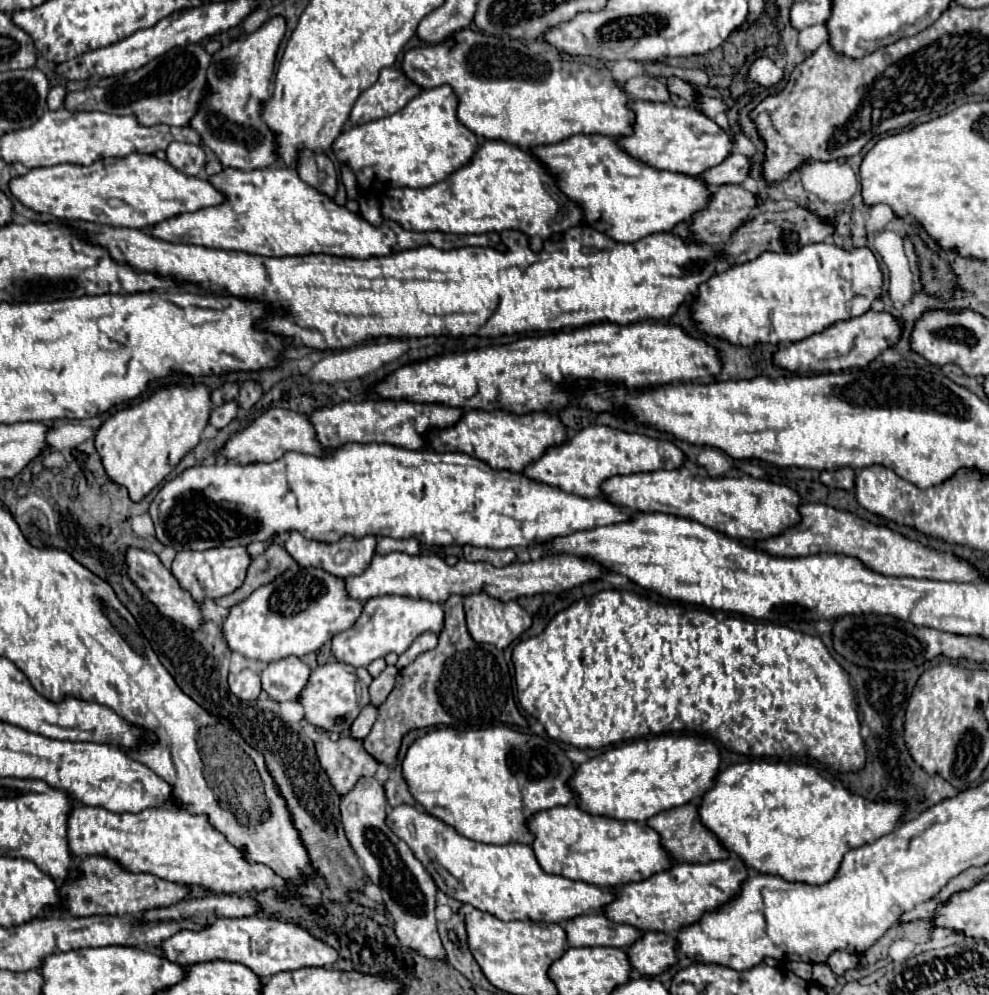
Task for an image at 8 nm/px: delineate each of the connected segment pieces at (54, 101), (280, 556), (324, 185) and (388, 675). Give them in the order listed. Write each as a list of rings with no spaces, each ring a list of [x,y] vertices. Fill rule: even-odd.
[[[52,86],[50,92],[48,92],[48,108],[58,110],[62,106],[62,102],[64,102],[64,96],[66,96],[64,86]]]
[[[270,544],[262,556],[258,556],[258,558],[252,560],[250,570],[248,570],[246,584],[240,586],[238,590],[234,590],[234,594],[228,594],[226,598],[220,598],[218,604],[224,606],[224,608],[232,608],[234,604],[246,600],[246,596],[248,596],[252,590],[256,590],[256,588],[260,588],[260,586],[272,582],[274,578],[278,578],[278,574],[282,574],[292,562],[294,562],[292,556],[290,556],[282,546]]]
[[[304,150],[300,154],[296,170],[298,170],[298,176],[308,186],[314,186],[316,190],[322,190],[322,194],[326,194],[330,198],[336,194],[338,174],[336,174],[336,168],[326,154],[312,154],[312,152]]]
[[[386,666],[386,670],[378,678],[372,680],[372,684],[370,684],[370,702],[374,706],[380,706],[386,700],[386,696],[392,692],[396,674],[398,674],[396,666]]]

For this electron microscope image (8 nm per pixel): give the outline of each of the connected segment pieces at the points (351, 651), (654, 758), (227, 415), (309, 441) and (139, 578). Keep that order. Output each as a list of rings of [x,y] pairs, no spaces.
[[[378,596],[364,602],[360,618],[352,628],[336,634],[332,638],[332,656],[338,662],[350,666],[368,666],[372,660],[386,656],[388,652],[402,654],[416,636],[422,632],[438,634],[444,624],[442,606],[428,600],[414,600],[406,596]]]
[[[660,734],[652,738],[632,740],[620,746],[614,746],[574,770],[574,778],[570,778],[570,790],[578,794],[578,808],[588,814],[644,822],[662,810],[670,810],[674,806],[684,806],[686,802],[694,802],[710,790],[720,766],[718,746],[704,736],[688,736],[688,734]]]
[[[230,400],[230,402],[224,402],[222,406],[214,408],[214,412],[210,414],[210,424],[216,426],[216,428],[224,428],[238,412],[238,404],[236,400]]]
[[[270,408],[256,420],[252,420],[246,428],[234,432],[220,448],[220,454],[226,460],[236,460],[240,464],[250,464],[250,462],[272,462],[278,460],[284,452],[304,452],[304,454],[318,454],[324,456],[322,446],[316,440],[314,428],[310,420],[304,414],[292,412],[292,410],[282,410],[282,408]]]
[[[130,548],[126,554],[126,566],[128,566],[128,578],[134,582],[134,586],[138,586],[138,590],[142,592],[142,598],[152,602],[160,610],[160,614],[164,614],[164,616],[168,616],[168,618],[172,618],[172,620],[176,620],[192,630],[202,624],[200,606],[196,606],[192,596],[178,586],[172,572],[162,566],[162,562],[158,560],[158,556],[154,552]]]

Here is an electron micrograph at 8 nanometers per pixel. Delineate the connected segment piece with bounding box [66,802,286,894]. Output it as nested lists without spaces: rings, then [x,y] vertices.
[[[170,802],[142,812],[116,814],[104,808],[74,806],[68,818],[68,848],[72,858],[104,856],[116,860],[122,870],[148,872],[176,884],[198,884],[216,894],[244,894],[250,890],[282,890],[286,882],[268,866],[248,864],[242,850],[236,850],[216,832],[206,816],[188,814]]]

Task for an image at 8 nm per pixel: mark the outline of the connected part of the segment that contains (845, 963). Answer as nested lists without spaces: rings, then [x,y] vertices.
[[[834,952],[830,958],[828,958],[828,964],[830,968],[836,972],[836,974],[842,974],[844,970],[848,968],[854,968],[858,964],[858,958],[854,954],[846,954],[846,952]]]

